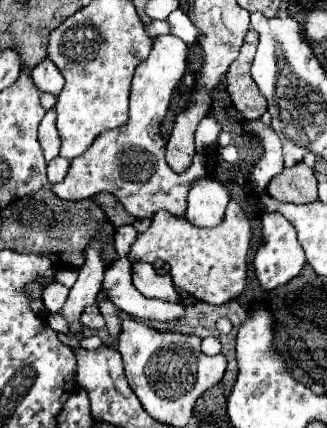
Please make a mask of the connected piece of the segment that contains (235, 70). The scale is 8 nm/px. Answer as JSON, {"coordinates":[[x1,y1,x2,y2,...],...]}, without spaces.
{"coordinates":[[248,31,244,37,244,45,240,49,240,55,236,61,232,61,228,73,226,73,226,89,236,105,236,109,244,115,244,119,260,119,266,113,266,101,256,89,256,83,250,77,250,65,254,61,258,45,258,33]]}

